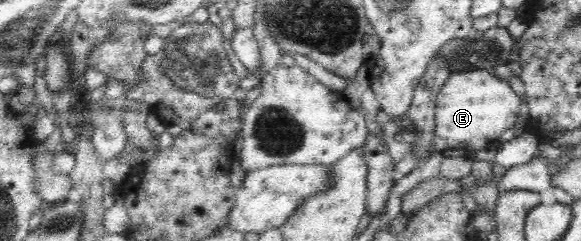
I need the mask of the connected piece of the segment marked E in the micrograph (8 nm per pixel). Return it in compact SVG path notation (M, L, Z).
M487 70L451 75L437 96L435 116L435 152L445 154L449 146L463 146L469 140L497 140L507 129L515 126L521 110L521 98L513 92L509 80L500 80Z

